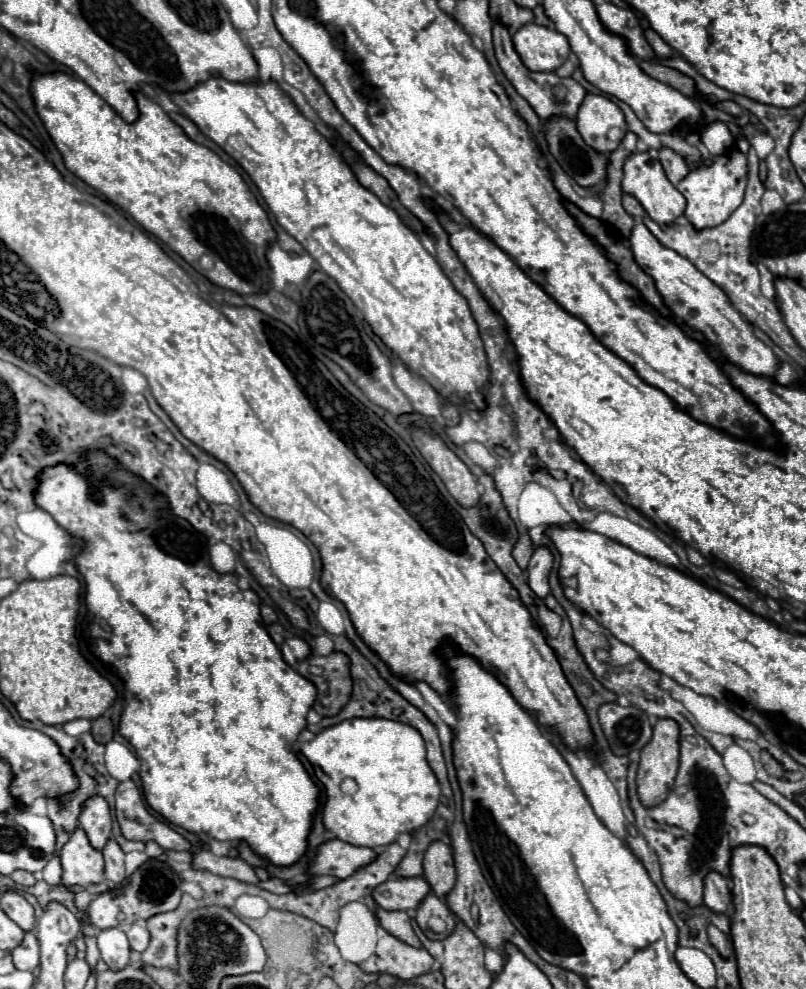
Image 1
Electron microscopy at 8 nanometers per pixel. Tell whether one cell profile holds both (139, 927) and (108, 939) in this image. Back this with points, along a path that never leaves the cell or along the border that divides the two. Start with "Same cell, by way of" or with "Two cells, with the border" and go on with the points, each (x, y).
Two cells, with the border (125, 929), (130, 944), (130, 949), (132, 952)

